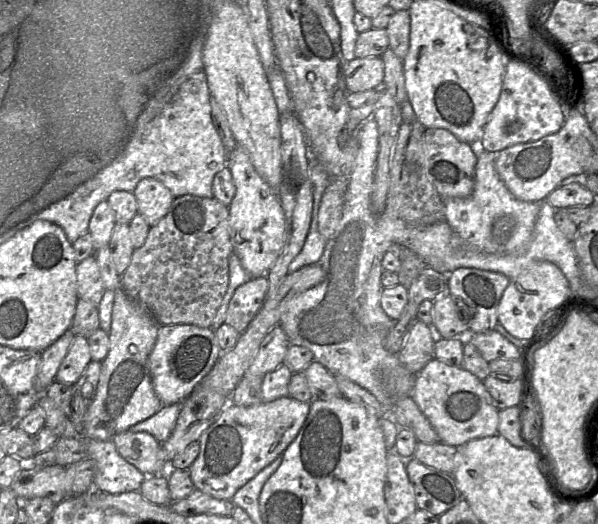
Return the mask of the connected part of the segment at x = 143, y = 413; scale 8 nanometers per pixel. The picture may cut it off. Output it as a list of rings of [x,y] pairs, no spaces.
[[[121,287],[113,291],[114,301],[109,332],[109,351],[101,362],[102,366],[96,393],[81,424],[83,436],[97,440],[109,440],[114,435],[129,430],[133,425],[153,416],[163,405],[152,385],[148,359],[155,345],[159,327],[165,325],[159,325],[149,311],[130,299]]]

